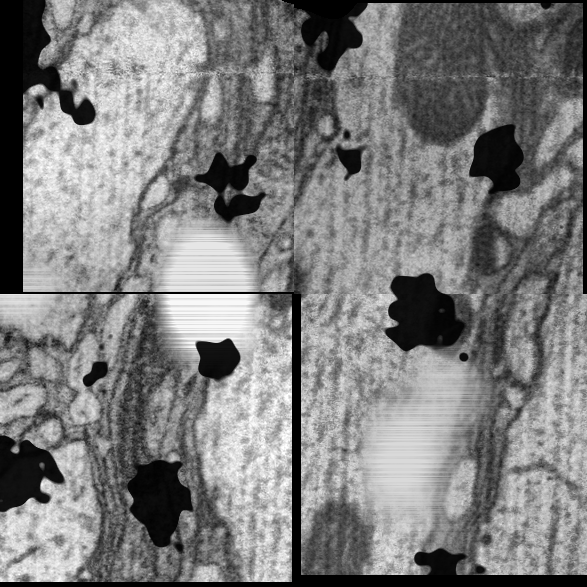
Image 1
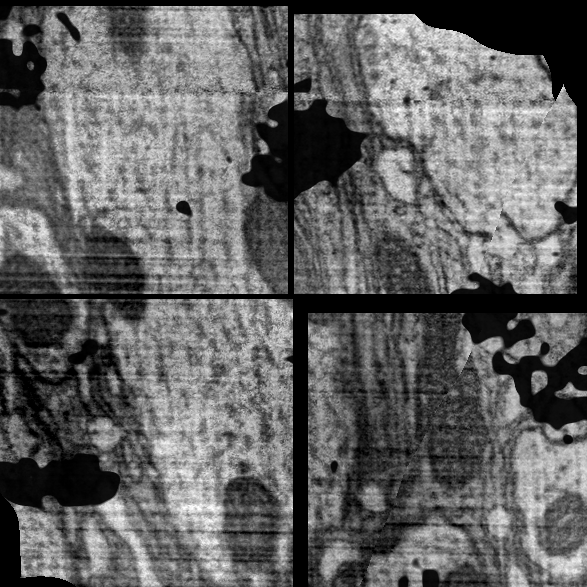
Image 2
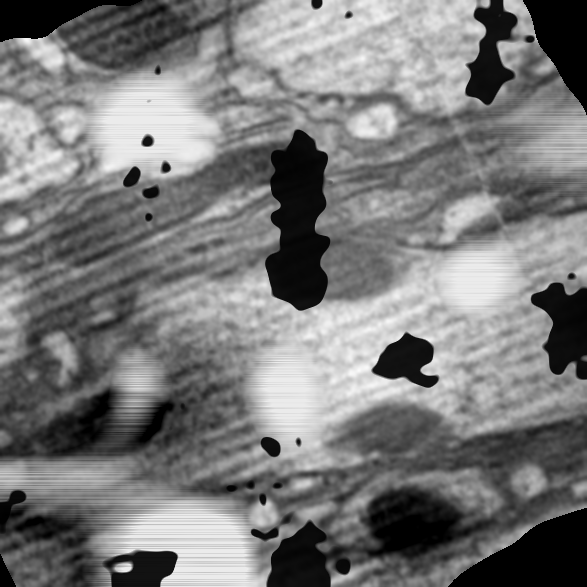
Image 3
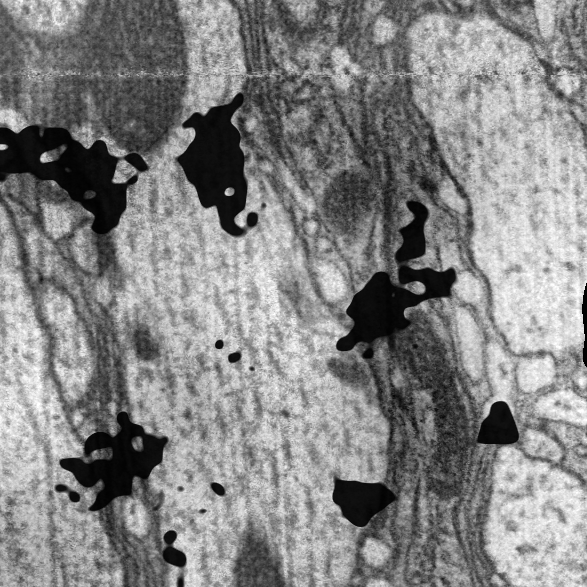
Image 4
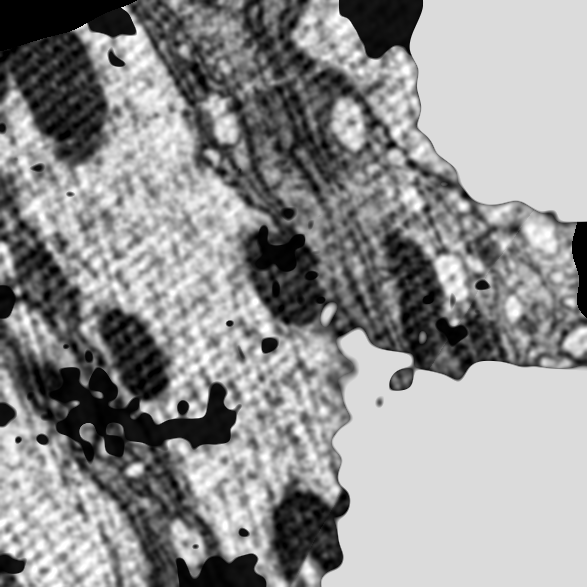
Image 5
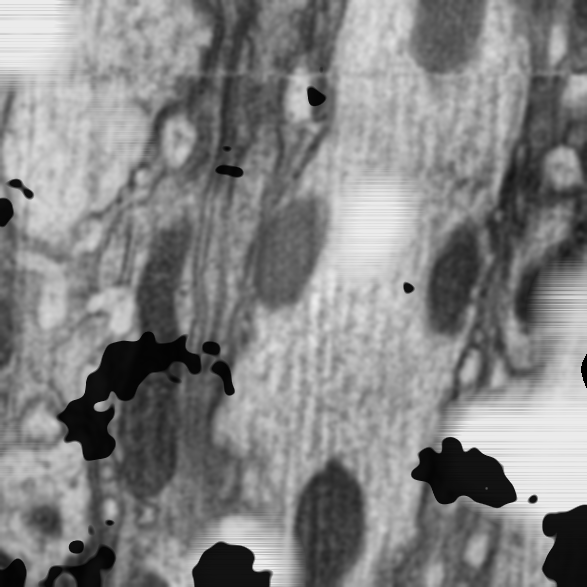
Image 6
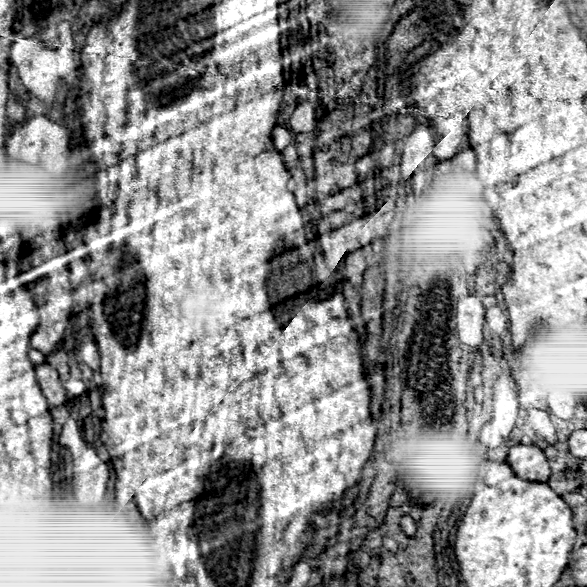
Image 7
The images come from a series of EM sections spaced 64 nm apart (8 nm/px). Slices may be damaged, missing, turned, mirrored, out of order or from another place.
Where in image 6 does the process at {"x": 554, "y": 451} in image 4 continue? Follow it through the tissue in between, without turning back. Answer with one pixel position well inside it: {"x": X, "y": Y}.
{"x": 38, "y": 424}

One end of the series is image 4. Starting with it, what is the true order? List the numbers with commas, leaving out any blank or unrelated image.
4, 1, 7, 5, 6, 3, 2

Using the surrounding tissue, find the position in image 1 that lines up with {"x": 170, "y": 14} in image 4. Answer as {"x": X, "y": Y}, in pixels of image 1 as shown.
{"x": 411, "y": 16}

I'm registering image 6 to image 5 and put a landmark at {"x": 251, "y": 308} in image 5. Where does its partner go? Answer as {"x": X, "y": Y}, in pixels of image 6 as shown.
{"x": 323, "y": 284}

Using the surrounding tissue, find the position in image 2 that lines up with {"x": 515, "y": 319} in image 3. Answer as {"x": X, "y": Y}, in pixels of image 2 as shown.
{"x": 161, "y": 122}

